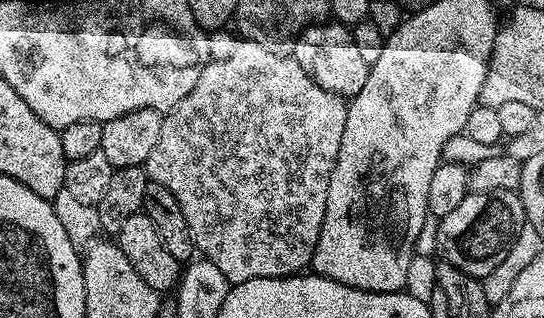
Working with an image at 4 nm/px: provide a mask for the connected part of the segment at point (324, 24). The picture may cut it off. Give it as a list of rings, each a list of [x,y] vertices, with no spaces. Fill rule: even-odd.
[[[333,19],[307,25],[293,38],[292,45],[294,61],[300,63],[300,67],[304,67],[304,72],[320,87],[324,87],[324,91],[332,91],[338,97],[349,99],[364,88],[370,65],[364,63],[360,50],[356,48],[351,26],[342,25]]]

